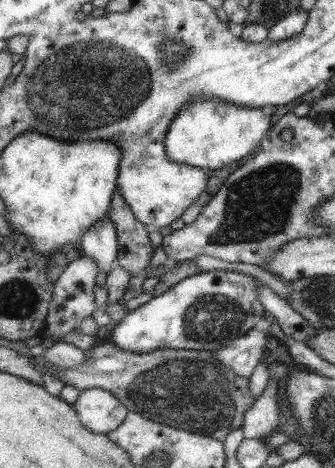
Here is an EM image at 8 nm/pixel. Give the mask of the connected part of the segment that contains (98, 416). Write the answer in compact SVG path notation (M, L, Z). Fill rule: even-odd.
M84 389L72 403L81 425L93 433L106 434L123 422L125 406L103 389Z

